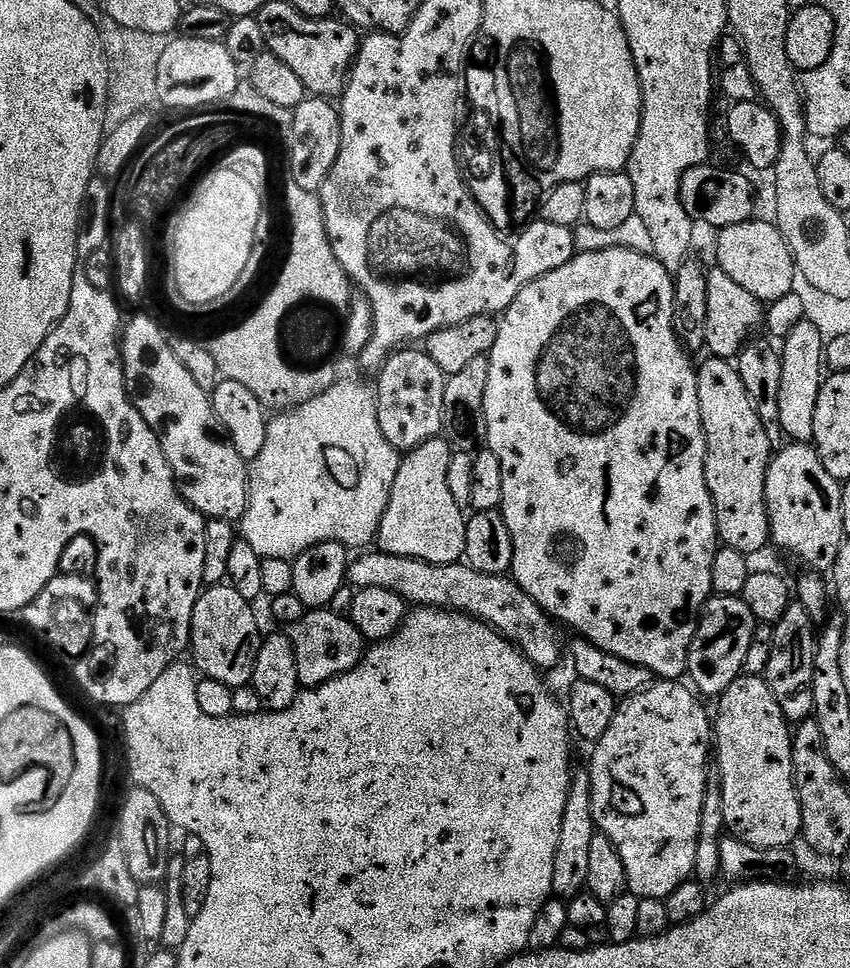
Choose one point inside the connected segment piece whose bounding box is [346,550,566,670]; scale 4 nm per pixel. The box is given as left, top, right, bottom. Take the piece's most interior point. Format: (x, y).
(498, 601)

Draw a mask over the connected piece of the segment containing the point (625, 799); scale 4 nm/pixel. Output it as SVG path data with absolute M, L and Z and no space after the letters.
M657 679L646 690L627 697L617 707L610 730L606 730L606 734L595 741L592 765L586 768L592 783L592 813L596 831L610 838L618 854L622 854L629 893L639 900L667 900L674 890L678 890L678 886L693 879L696 870L714 724L709 709L707 712L700 705L701 697L685 684L680 680Z

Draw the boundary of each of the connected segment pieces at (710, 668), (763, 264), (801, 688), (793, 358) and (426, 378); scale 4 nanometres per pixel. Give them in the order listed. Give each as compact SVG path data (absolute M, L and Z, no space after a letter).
M711 595L698 613L696 633L688 651L687 675L701 697L718 698L744 672L746 653L758 627L750 607L738 596Z
M753 218L738 226L726 226L719 229L716 240L715 263L742 290L750 290L754 298L761 302L771 302L778 298L786 298L792 292L796 263L792 261L792 251L786 238L780 233L775 223L768 224L761 218Z
M792 602L772 628L770 662L766 666L763 680L770 686L770 694L782 706L782 714L790 722L807 720L814 706L814 658L816 657L817 625L800 603Z
M804 319L790 330L782 342L780 352L782 364L782 386L779 391L778 405L781 430L789 441L806 444L814 438L814 410L818 406L818 394L822 383L820 368L825 367L824 346L826 341L816 326Z
M400 348L379 369L376 393L376 417L383 437L399 452L409 452L441 435L442 403L447 376L435 365L427 351Z

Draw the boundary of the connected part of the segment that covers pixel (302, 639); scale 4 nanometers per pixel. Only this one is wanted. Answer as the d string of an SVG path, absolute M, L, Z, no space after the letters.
M308 610L298 622L287 625L286 635L292 643L293 658L297 660L297 682L304 690L311 690L354 670L360 664L360 659L366 651L364 635L354 627L347 615L339 616L333 610Z

